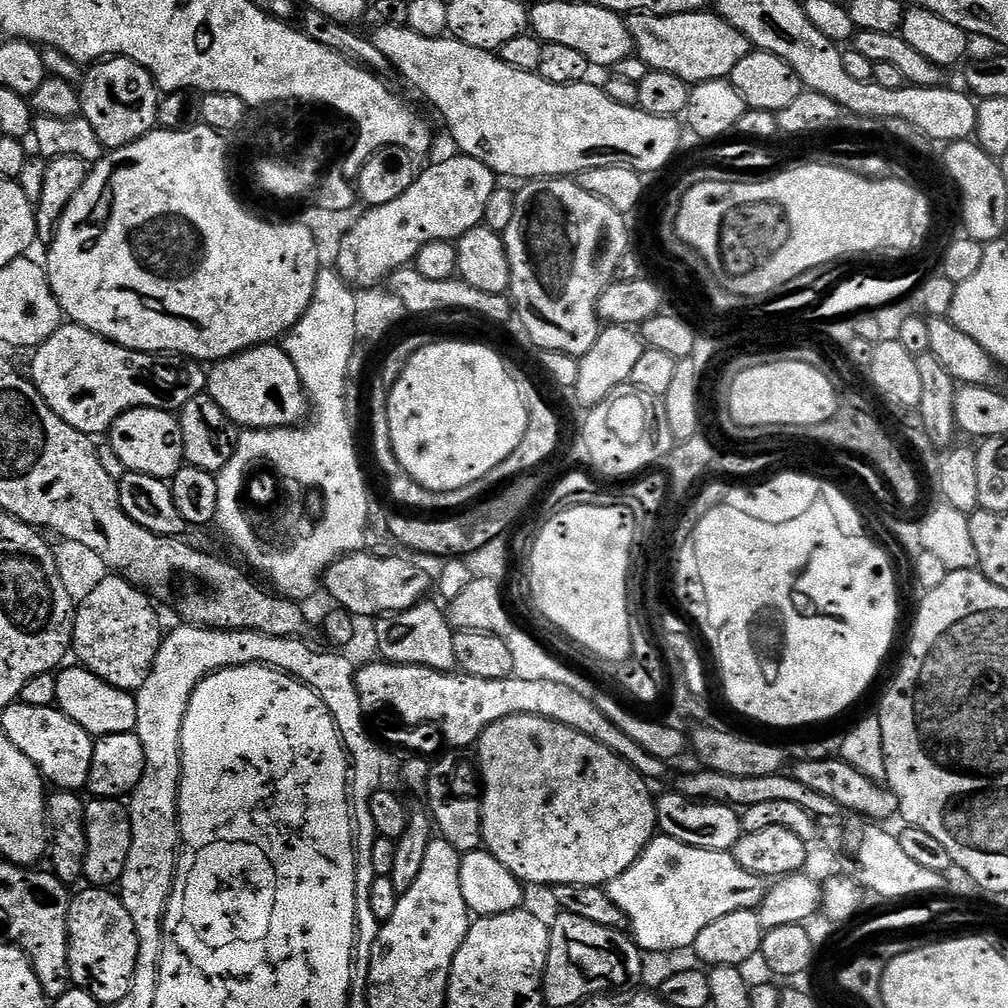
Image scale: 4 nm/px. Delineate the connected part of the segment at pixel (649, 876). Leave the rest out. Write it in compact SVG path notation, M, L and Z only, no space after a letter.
M657 834L644 847L642 855L606 887L610 898L614 898L614 906L618 906L618 910L624 915L627 927L632 927L632 939L640 947L641 953L649 954L648 952L676 952L679 948L691 949L702 926L710 926L710 922L715 922L725 914L734 914L734 910L759 909L764 900L766 880L750 870L742 870L731 852L695 848L678 838Z

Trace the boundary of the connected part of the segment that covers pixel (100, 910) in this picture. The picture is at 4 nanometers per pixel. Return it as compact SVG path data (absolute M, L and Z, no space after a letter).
M84 886L84 889L77 896L75 893L68 901L68 969L72 975L71 983L75 987L94 994L94 998L101 1006L115 1006L118 1002L122 1002L122 998L126 998L126 994L130 994L130 982L134 982L134 966L137 962L138 934L134 930L134 921L131 920L130 913L128 913L126 906L121 902L119 895L107 888L94 888L91 886Z

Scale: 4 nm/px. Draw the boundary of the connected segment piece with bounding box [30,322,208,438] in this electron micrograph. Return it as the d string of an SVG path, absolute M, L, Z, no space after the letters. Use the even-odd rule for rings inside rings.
M71 322L65 323L51 338L35 349L30 379L40 392L40 397L54 410L54 414L74 430L82 431L91 438L107 433L112 423L132 408L157 408L163 412L179 413L190 398L201 395L208 386L208 372L199 360L169 358L164 354L135 352L118 346L90 330Z

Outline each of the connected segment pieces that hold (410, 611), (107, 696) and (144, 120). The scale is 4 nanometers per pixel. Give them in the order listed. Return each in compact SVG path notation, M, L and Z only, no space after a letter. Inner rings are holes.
M421 602L401 612L389 612L388 615L379 617L376 624L376 648L380 651L379 659L389 664L409 664L410 666L422 666L433 668L439 672L450 672L456 668L454 658L454 629L448 623L448 617L443 607L436 604Z
M61 667L55 673L58 684L55 707L59 708L61 712L65 712L74 722L78 722L78 726L82 726L82 730L89 732L93 738L122 734L135 729L138 710L133 693L123 692L110 686L110 682L98 678L86 667L68 667Z
M126 56L105 58L91 65L83 73L78 91L82 115L94 126L94 134L98 134L105 149L115 150L133 144L157 127L161 89L141 64Z

